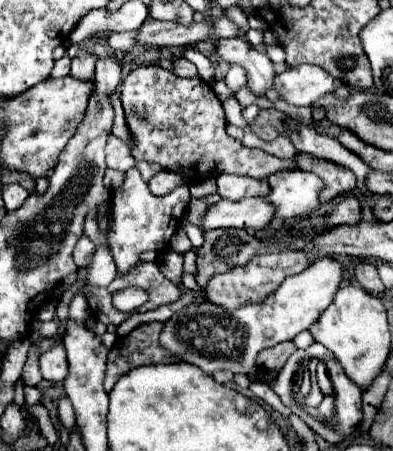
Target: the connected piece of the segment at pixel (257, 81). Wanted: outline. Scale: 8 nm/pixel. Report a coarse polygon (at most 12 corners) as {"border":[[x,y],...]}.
{"border":[[242,37],[220,39],[214,59],[246,69],[248,89],[264,97],[276,75],[268,55]]}

